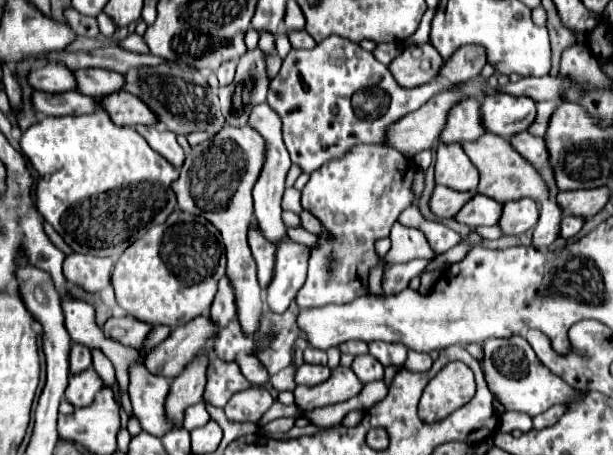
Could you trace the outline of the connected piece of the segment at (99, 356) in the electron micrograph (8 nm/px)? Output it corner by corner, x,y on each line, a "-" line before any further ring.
93,349
93,369
101,375
101,379
105,381
105,385
109,387
115,387
117,393
119,393
119,387
117,387
117,379
115,379
115,367
113,363
105,357
105,353
99,349

